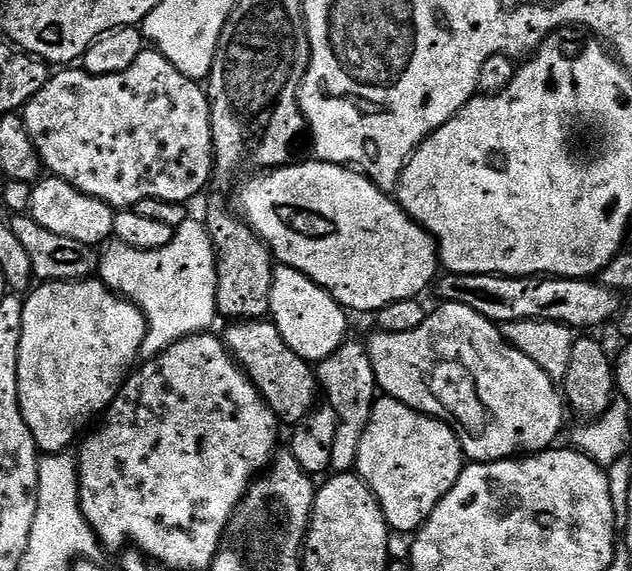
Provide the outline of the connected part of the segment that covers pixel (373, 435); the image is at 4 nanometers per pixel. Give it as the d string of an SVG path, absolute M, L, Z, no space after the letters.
M388 396L378 397L373 404L371 420L367 420L367 428L363 432L363 440L359 444L359 456L355 473L362 478L372 490L390 531L412 535L421 529L421 525L431 516L431 512L451 492L451 488L459 480L463 469L463 451L457 433L446 422L433 418L430 414L421 414L407 404Z

